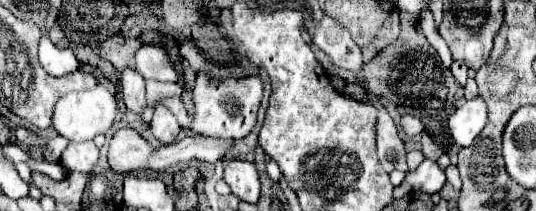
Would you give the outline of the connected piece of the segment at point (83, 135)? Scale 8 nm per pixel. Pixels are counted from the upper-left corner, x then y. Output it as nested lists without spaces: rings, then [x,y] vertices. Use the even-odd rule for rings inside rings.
[[[97,84],[93,90],[83,90],[83,92],[71,92],[65,94],[57,100],[53,108],[53,128],[59,136],[71,140],[71,142],[83,142],[83,140],[93,140],[97,134],[107,132],[117,116],[117,102],[115,96]]]

